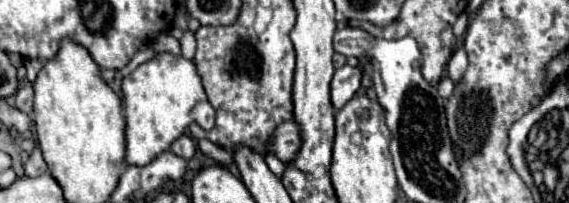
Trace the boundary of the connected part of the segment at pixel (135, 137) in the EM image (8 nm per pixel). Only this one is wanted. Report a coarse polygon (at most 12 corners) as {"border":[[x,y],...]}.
{"border":[[164,52],[122,80],[126,164],[214,126],[194,62]]}

